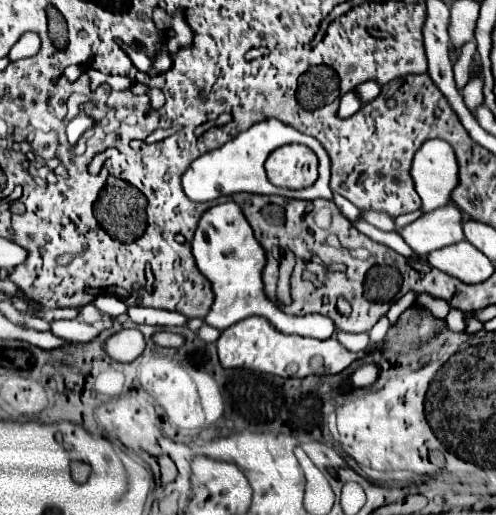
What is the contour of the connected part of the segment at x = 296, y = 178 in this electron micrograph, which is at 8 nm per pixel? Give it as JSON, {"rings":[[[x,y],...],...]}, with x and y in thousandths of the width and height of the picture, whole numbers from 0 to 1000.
{"rings":[[[569,282],[536,309],[536,336],[556,363],[617,367],[641,348],[641,305],[617,282]]]}

